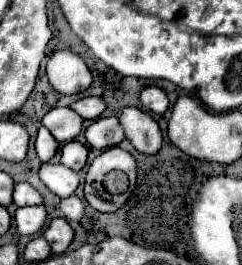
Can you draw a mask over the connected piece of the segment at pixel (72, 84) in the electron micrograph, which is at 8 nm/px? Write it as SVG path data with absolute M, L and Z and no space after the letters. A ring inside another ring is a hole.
M70 50L54 52L48 60L46 74L58 94L78 94L92 84L92 74L88 66Z

